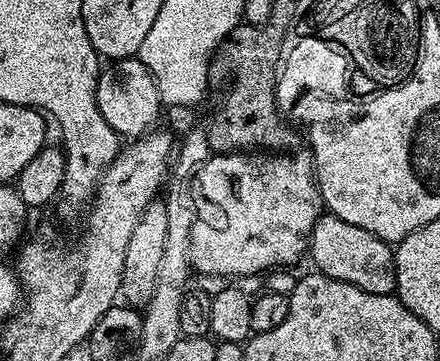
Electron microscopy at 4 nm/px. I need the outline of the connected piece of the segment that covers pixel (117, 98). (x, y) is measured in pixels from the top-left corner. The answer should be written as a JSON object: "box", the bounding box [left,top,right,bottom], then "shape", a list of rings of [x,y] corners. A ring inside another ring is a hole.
{"box":[95,57,163,139],"shape":[[[137,57],[114,60],[100,72],[95,101],[102,117],[120,136],[134,139],[150,132],[163,108],[163,100],[152,73]]]}

